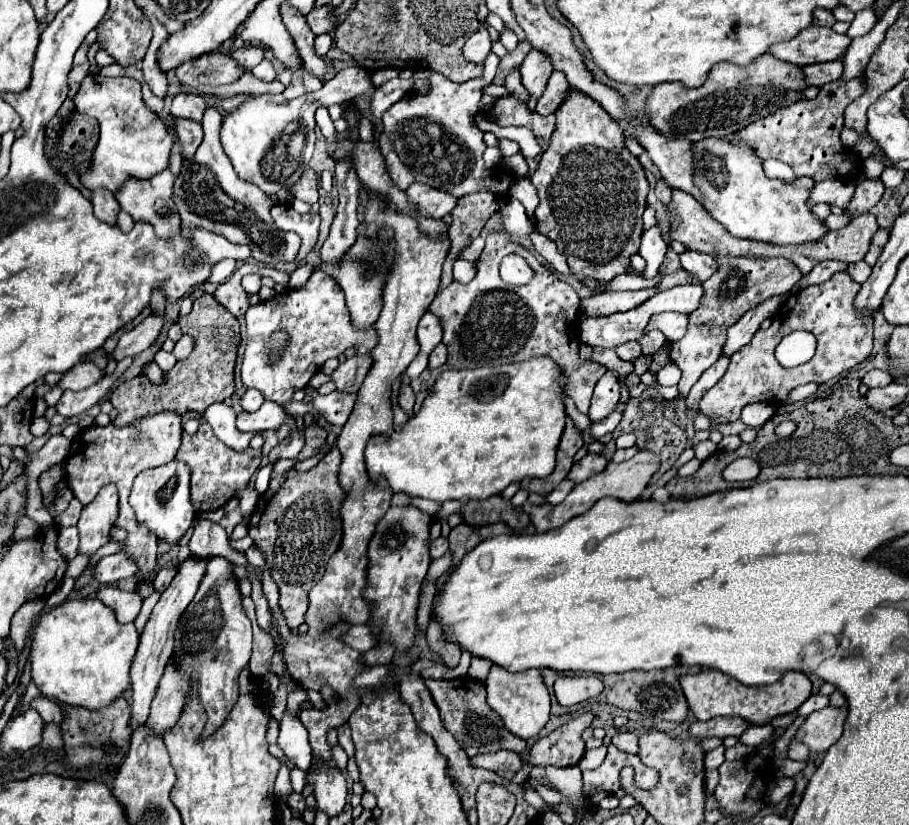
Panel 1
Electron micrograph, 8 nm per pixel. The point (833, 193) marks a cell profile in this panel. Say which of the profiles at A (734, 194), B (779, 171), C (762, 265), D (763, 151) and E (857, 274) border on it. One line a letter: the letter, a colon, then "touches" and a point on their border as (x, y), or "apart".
A: touches (809, 196)
B: apart
C: apart
D: touches (834, 179)
E: apart

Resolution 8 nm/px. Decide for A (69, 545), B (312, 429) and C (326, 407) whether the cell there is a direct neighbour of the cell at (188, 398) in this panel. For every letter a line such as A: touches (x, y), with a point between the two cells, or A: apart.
A: apart
B: apart
C: apart

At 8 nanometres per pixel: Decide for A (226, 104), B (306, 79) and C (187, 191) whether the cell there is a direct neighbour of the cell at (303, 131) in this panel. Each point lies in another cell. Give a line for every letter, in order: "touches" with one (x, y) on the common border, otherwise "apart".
A: touches (239, 105)
B: touches (302, 94)
C: touches (232, 164)

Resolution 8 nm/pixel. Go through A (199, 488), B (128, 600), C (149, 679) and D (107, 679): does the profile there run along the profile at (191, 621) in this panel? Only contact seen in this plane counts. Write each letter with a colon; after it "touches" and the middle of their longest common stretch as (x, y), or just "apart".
A: apart
B: apart
C: touches (187, 607)
D: apart

